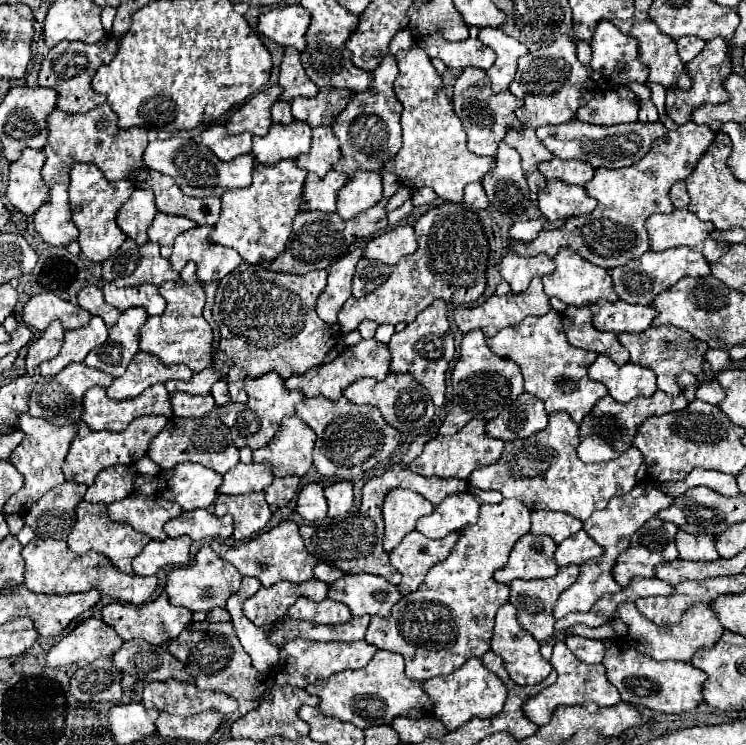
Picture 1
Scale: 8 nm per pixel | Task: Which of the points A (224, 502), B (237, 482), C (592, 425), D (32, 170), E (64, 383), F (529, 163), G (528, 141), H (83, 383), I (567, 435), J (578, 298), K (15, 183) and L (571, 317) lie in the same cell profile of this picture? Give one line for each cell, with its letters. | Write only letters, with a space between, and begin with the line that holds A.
A
B
C
D K
E H
F G
I
J
L

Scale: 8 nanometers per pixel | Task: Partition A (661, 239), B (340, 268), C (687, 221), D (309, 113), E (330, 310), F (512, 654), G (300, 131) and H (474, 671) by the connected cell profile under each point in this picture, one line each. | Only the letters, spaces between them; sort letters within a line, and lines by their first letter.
A C
B E
D
F
G
H

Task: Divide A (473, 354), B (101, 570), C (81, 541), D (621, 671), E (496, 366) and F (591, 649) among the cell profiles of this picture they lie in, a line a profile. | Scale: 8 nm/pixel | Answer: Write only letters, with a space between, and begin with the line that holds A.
A E
B
C
D
F

